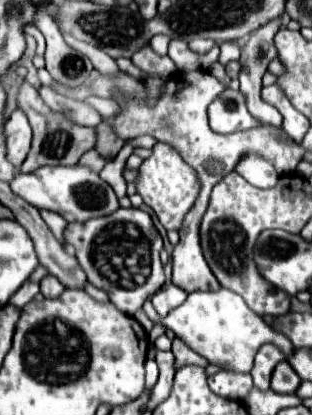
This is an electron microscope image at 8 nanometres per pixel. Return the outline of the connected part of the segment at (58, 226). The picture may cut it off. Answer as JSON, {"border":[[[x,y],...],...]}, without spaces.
{"border":[[[40,210],[40,214],[42,214],[44,222],[50,226],[52,234],[58,238],[58,242],[62,242],[62,238],[64,238],[64,230],[66,230],[66,224],[68,224],[68,222],[66,222],[60,214],[50,212],[50,210]]]}

